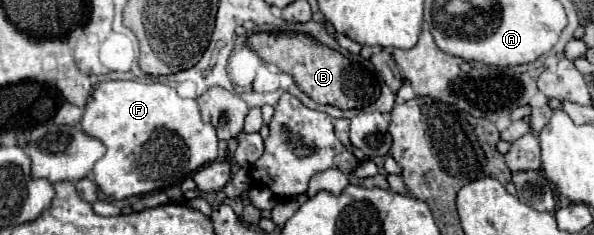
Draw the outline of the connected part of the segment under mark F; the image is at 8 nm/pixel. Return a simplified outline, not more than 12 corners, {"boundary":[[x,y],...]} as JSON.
{"boundary":[[100,82],[80,124],[112,200],[180,186],[218,158],[196,100]]}

